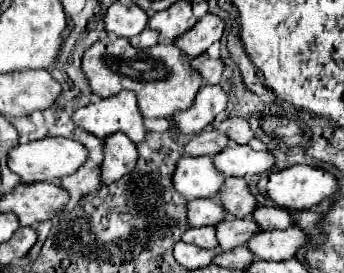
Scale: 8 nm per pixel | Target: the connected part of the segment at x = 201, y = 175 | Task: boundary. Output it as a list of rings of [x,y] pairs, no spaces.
[[[182,157],[172,175],[174,189],[188,201],[198,197],[214,197],[220,191],[224,177],[212,167],[212,157]]]

